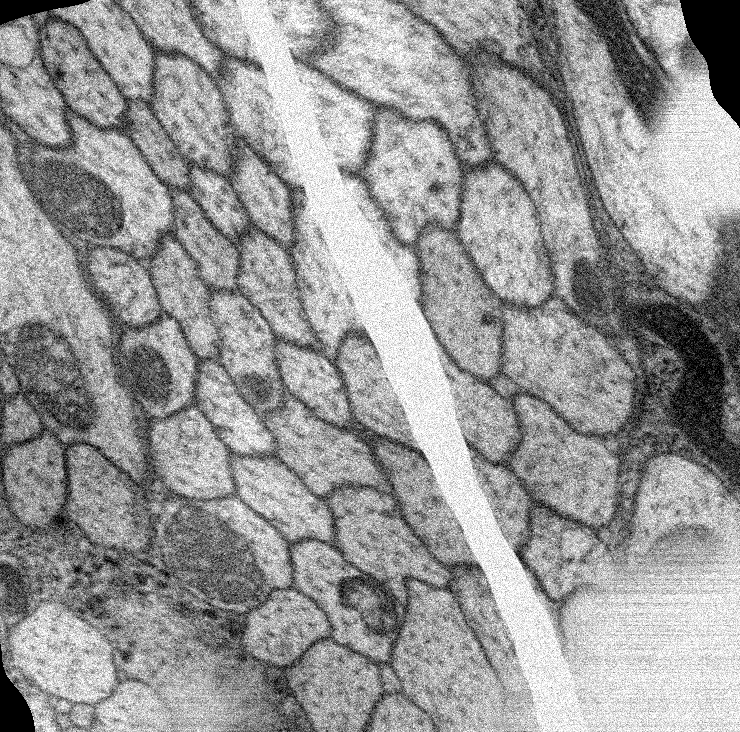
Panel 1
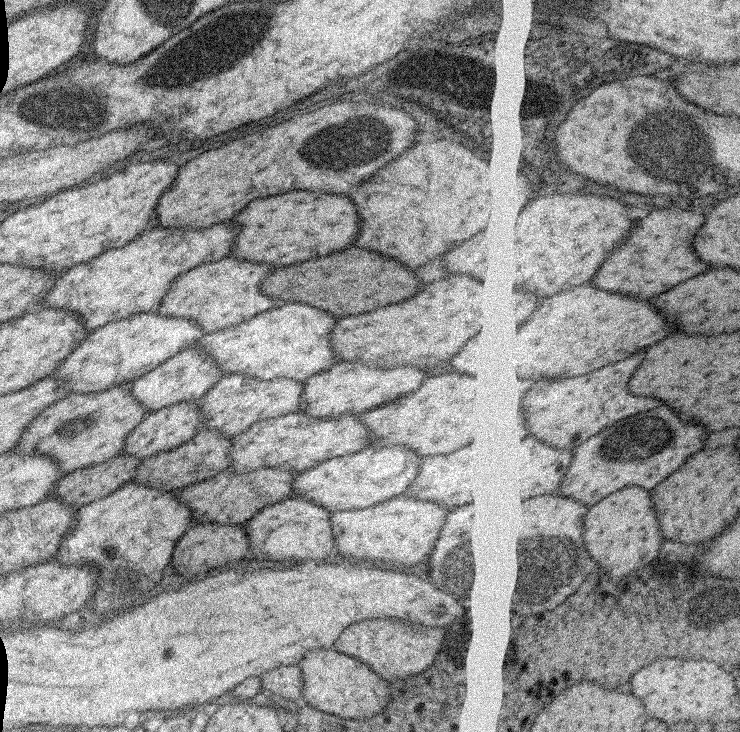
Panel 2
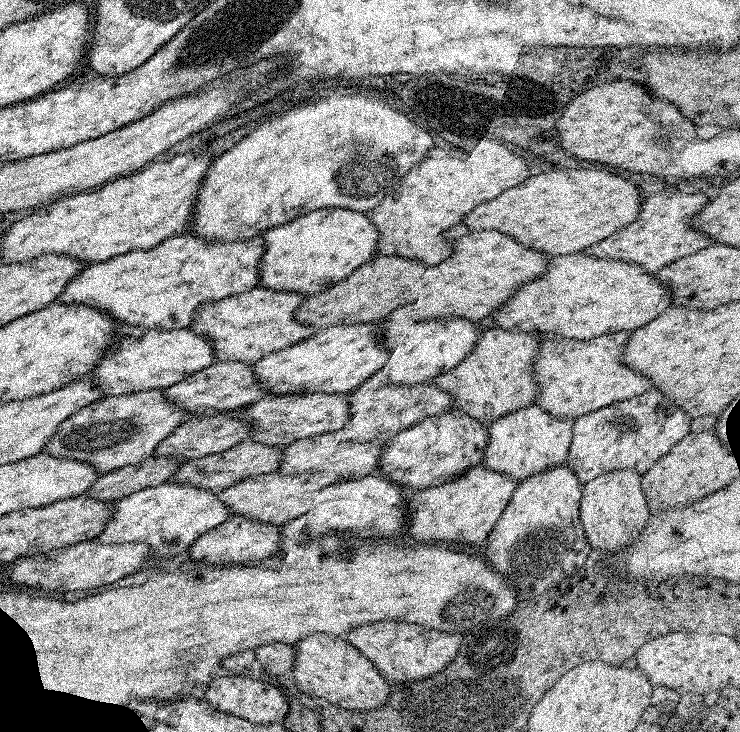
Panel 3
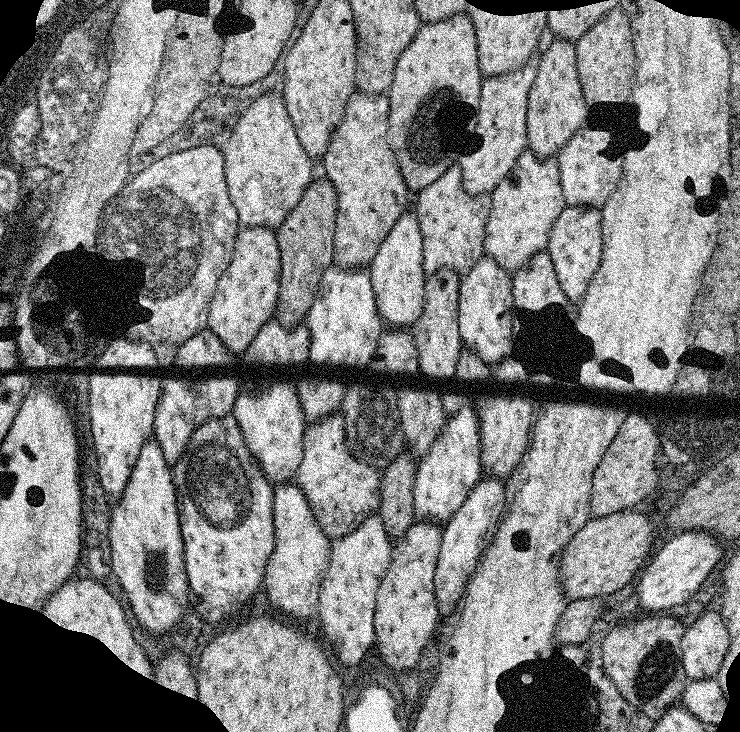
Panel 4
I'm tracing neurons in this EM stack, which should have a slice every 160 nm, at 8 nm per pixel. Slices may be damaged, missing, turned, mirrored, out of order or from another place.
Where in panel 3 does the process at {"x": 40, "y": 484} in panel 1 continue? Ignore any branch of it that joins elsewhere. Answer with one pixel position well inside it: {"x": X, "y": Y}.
{"x": 331, "y": 669}

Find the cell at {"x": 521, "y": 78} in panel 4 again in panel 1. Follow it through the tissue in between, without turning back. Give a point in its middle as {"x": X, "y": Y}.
{"x": 375, "y": 541}

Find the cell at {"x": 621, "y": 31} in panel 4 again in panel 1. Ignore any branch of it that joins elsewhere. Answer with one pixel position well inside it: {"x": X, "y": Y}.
{"x": 339, "y": 690}

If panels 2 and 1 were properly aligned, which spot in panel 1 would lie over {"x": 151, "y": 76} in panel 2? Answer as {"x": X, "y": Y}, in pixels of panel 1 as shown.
{"x": 626, "y": 56}

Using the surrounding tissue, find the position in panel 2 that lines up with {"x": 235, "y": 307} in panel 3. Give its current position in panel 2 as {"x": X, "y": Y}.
{"x": 232, "y": 272}

